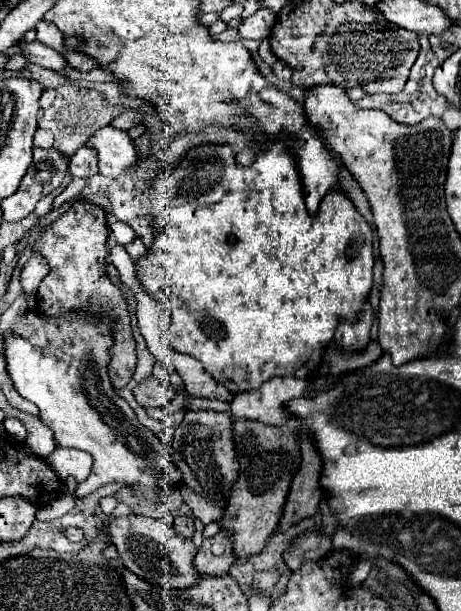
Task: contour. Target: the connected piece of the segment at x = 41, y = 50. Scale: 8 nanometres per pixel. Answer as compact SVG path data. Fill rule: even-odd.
M22 42L22 54L26 56L26 60L30 60L32 64L38 64L42 68L50 68L50 70L62 70L66 66L66 60L54 52L52 48L36 42Z

